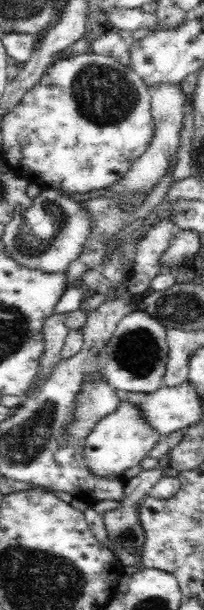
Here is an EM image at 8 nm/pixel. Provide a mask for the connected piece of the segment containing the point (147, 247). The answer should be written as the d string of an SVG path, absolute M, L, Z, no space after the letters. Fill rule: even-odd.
M163 220L142 239L136 250L127 285L127 290L132 296L143 294L150 288L151 279L164 272L160 264L161 255L169 249L177 231L172 222Z

